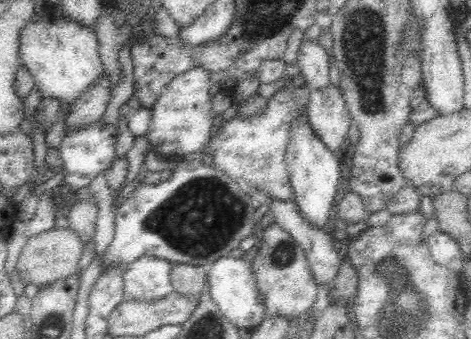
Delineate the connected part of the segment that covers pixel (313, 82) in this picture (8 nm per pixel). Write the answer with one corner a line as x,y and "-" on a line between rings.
303,41
299,46
296,63
300,66
306,86
324,91
330,83
329,56
318,41

